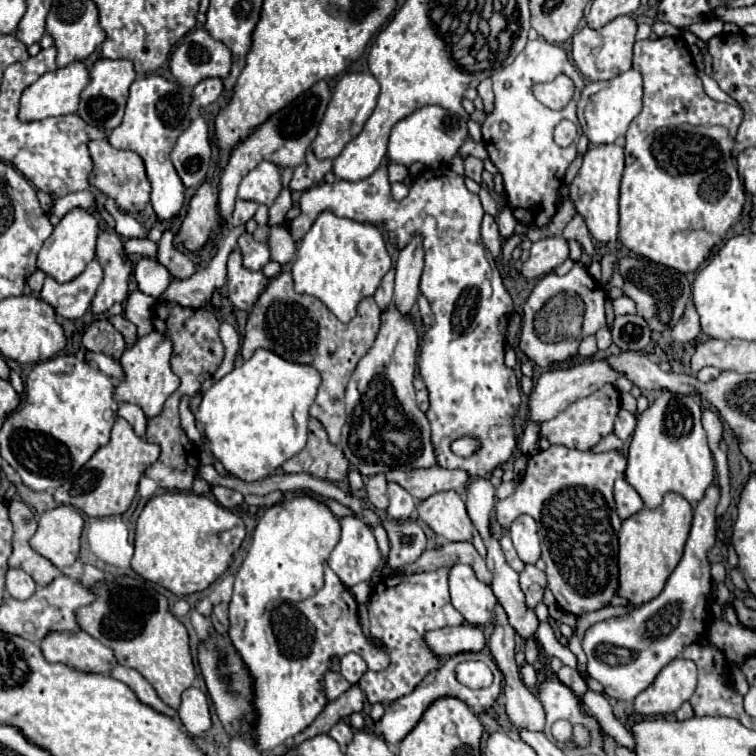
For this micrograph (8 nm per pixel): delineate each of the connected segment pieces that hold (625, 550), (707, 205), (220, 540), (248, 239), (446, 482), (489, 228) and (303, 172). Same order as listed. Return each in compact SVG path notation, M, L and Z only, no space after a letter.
M666 494L664 502L656 510L644 508L622 522L618 532L618 596L626 598L630 606L640 606L660 594L668 576L682 558L690 522L692 504L678 494Z
M646 38L634 44L632 68L644 78L644 108L632 120L626 134L618 240L638 256L690 274L696 272L710 250L724 240L728 228L740 218L746 202L742 180L732 162L732 146L744 112L738 106L716 102L704 92L694 60L684 44L682 38Z
M164 492L150 498L138 516L132 570L176 596L202 592L228 570L244 536L246 528L242 518L208 496L194 492Z
M242 234L238 240L240 252L244 256L244 266L248 266L250 270L262 270L266 266L266 262L270 260L270 250L268 244L260 244L252 238L252 234Z
M430 466L428 470L390 470L386 472L386 480L400 484L416 500L424 500L442 490L466 488L472 478L468 478L464 470L446 470L440 466Z
M484 214L482 218L482 242L488 246L488 250L498 256L500 254L500 246L502 246L502 238L498 234L498 224L494 220L494 216Z
M308 150L306 160L294 168L288 188L292 192L304 192L318 182L324 182L324 176L332 170L332 160L316 160L312 150Z

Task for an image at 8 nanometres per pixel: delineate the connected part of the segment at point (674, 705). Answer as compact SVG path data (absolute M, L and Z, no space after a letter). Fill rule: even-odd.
M674 658L656 680L636 696L634 710L642 716L674 714L696 690L696 664L686 658Z

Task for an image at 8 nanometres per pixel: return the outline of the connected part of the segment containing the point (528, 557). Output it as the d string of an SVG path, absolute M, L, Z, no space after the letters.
M520 516L510 526L510 538L522 562L534 564L540 558L540 540L532 516Z

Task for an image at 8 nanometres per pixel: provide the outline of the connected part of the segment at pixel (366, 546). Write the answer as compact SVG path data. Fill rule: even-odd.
M342 518L342 538L332 550L328 564L338 574L344 586L352 588L358 582L370 580L380 566L380 550L372 530L358 518Z

